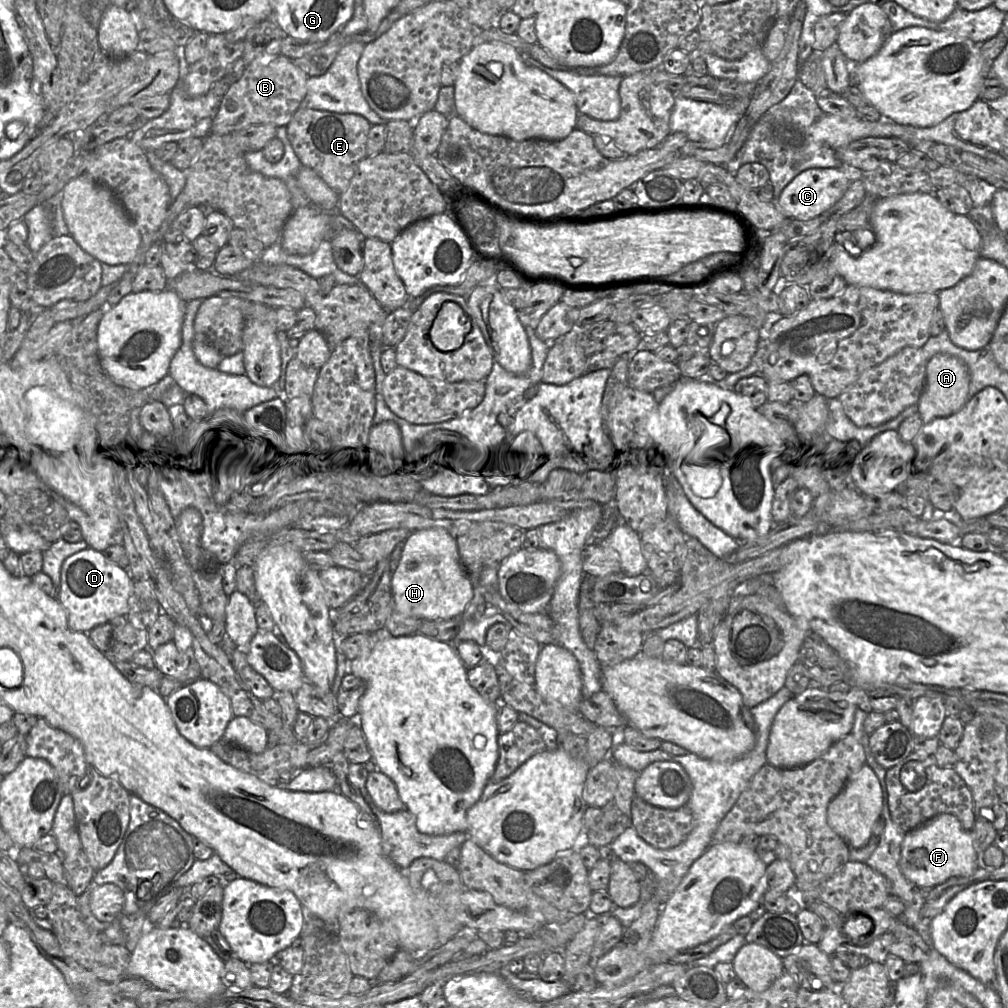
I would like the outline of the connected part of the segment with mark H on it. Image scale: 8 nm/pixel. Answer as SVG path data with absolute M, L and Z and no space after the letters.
M442 528L411 532L391 580L392 609L422 621L462 616L474 597L472 582L460 561L456 540Z

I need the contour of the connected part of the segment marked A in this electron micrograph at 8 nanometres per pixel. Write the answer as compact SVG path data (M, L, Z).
M941 353L931 357L926 363L925 384L917 402L917 414L923 423L959 411L969 400L969 382L968 369L957 357Z

